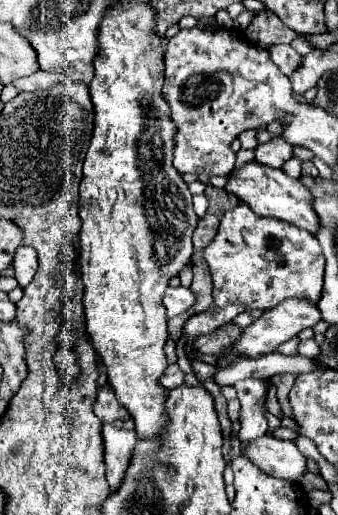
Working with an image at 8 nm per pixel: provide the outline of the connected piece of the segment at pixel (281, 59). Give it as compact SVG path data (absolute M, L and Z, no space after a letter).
M276 44L276 46L268 48L268 54L270 54L272 62L274 62L286 76L290 76L290 72L300 64L300 58L302 58L302 56L300 56L292 46L288 46L288 44Z

